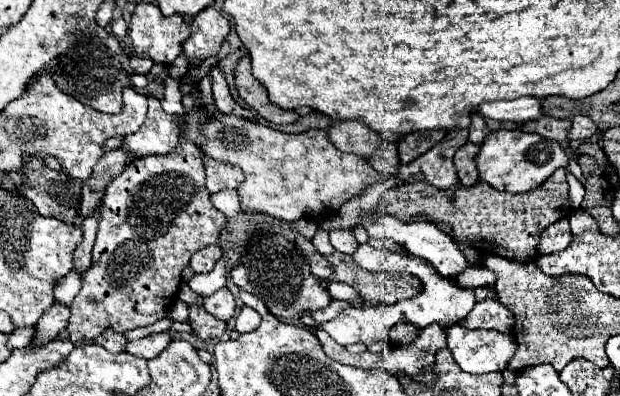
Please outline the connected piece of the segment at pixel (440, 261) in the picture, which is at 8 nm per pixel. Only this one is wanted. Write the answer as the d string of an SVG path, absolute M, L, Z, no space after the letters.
M377 210L375 214L361 216L359 222L365 226L365 230L369 232L371 238L391 238L393 242L403 244L409 254L419 256L423 260L429 260L439 270L441 276L455 278L455 276L459 276L469 266L465 256L463 256L463 252L457 248L457 244L447 234L443 234L435 224L429 224L429 222L409 222L407 224L407 222L395 218L395 216L383 214L381 210Z

